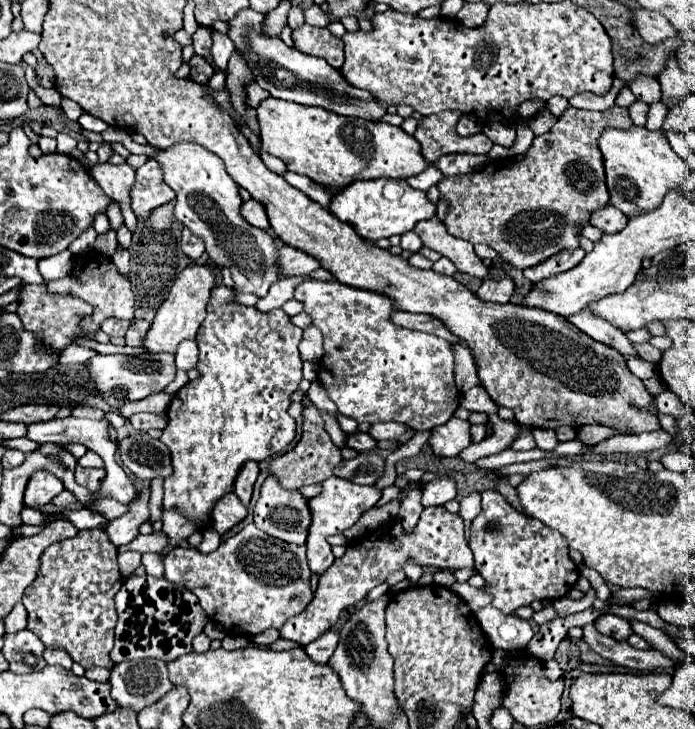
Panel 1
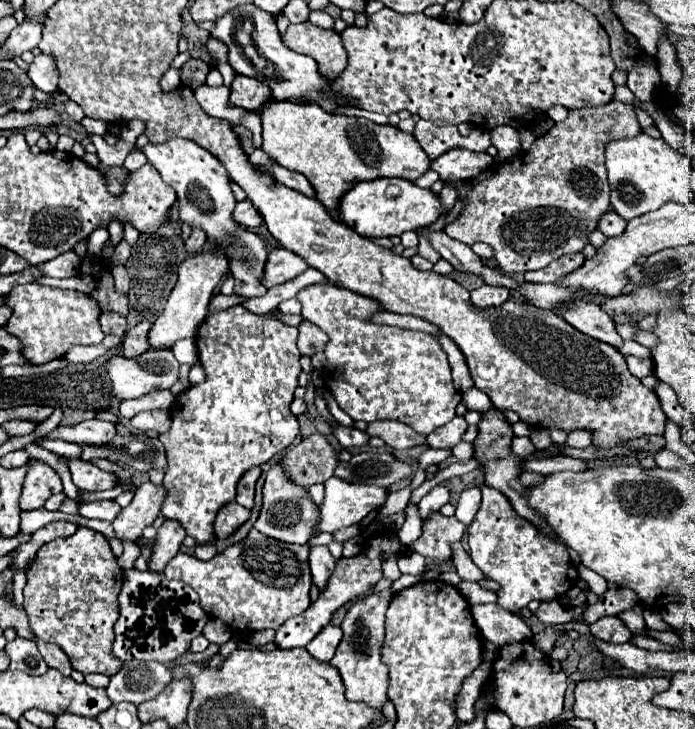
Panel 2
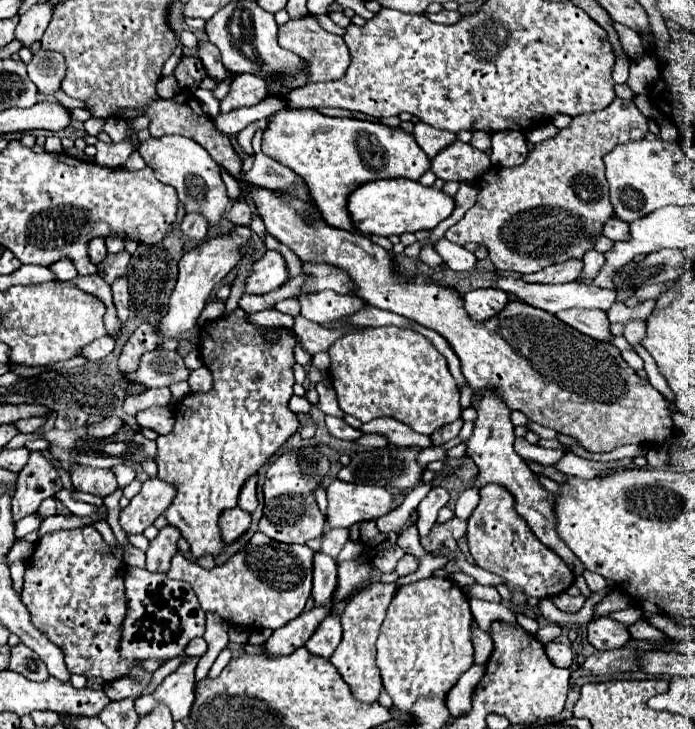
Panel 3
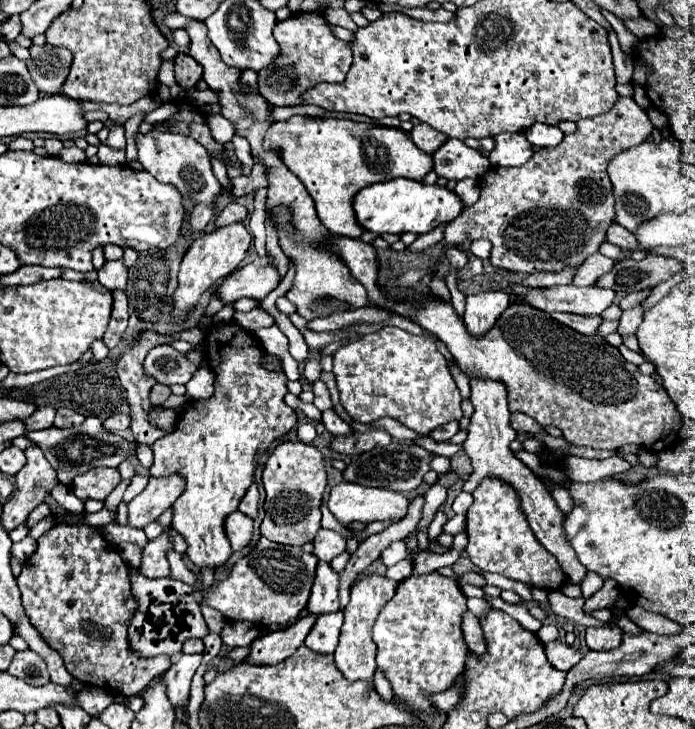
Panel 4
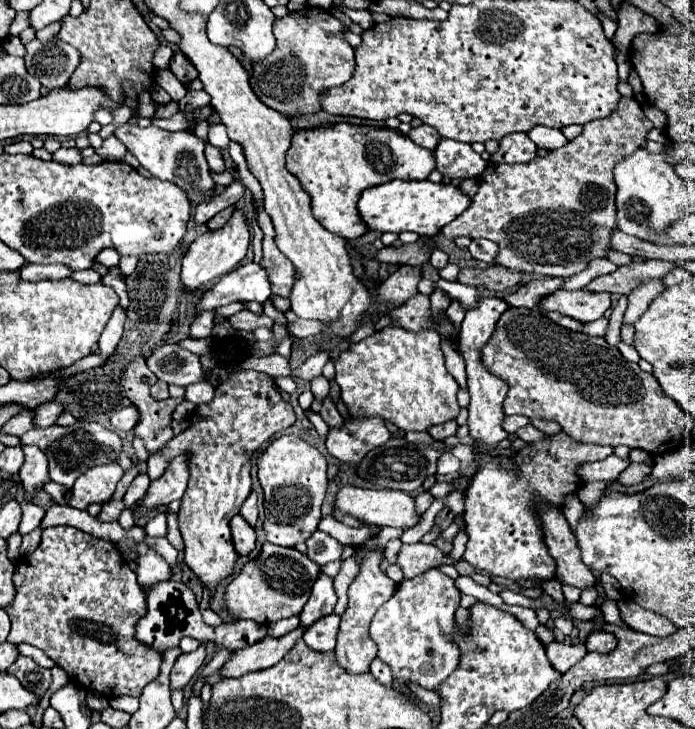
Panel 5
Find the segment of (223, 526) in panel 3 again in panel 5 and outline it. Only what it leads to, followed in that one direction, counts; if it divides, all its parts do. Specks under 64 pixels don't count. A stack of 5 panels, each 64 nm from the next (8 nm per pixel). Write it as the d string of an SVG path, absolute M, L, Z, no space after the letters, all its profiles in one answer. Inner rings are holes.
M236 514L230 520L230 530L232 530L232 540L234 540L236 552L238 554L248 554L254 548L254 542L256 542L254 528L240 514Z

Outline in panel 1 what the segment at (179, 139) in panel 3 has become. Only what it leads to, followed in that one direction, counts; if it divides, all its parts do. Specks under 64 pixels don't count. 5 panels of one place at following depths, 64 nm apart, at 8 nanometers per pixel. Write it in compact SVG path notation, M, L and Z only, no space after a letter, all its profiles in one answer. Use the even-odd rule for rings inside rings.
M188 142L160 150L156 160L164 170L164 182L168 182L176 192L176 218L204 240L206 252L216 266L226 266L232 272L234 288L238 292L264 296L268 288L282 278L276 260L276 238L270 232L252 228L252 224L242 220L240 208L244 200L238 184L224 170L224 162L214 152Z

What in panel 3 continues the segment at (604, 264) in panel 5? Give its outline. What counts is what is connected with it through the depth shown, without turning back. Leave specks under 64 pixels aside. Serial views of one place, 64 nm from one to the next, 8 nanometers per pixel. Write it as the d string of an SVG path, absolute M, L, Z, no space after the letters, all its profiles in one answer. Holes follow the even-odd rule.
M588 250L582 260L584 260L584 270L582 270L584 278L594 276L598 272L598 268L604 264L604 256L600 252L596 252L596 250Z

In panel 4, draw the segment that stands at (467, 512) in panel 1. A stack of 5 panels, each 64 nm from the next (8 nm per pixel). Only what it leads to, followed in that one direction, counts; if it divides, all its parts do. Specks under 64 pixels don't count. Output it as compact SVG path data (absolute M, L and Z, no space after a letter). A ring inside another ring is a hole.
M460 492L460 494L456 496L456 500L454 500L452 508L454 508L454 512L456 512L456 514L466 514L466 512L468 512L468 508L472 506L472 502L474 502L474 496L472 496L470 492Z

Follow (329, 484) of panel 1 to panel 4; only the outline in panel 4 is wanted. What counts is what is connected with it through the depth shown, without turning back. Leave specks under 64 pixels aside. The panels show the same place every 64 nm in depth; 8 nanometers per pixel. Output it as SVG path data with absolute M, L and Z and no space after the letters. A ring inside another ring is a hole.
M340 482L330 490L328 510L334 518L348 526L356 520L374 522L388 518L404 518L408 508L408 498L400 492L386 488L366 488L352 482ZM318 562L316 580L308 600L308 612L310 614L336 612L340 608L338 584L340 584L340 574L332 572L330 562Z

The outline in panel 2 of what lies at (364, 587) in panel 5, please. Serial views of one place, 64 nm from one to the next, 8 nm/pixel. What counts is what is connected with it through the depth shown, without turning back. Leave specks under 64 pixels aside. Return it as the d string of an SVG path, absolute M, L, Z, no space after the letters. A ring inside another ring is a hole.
M384 590L380 594L370 594L354 602L342 622L344 638L338 644L334 658L330 660L330 664L338 668L344 680L346 698L366 702L376 710L380 710L388 702L388 666L382 662L380 648L384 642L384 614L388 610L390 600L392 590Z

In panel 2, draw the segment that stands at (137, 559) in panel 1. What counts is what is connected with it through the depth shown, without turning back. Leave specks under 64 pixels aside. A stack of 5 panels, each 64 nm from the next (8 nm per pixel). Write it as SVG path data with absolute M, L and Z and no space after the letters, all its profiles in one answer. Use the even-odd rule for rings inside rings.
M126 541L122 543L124 551L120 558L117 559L117 562L124 572L128 572L128 570L134 568L134 562L136 562L136 558L141 554L141 551L135 542Z

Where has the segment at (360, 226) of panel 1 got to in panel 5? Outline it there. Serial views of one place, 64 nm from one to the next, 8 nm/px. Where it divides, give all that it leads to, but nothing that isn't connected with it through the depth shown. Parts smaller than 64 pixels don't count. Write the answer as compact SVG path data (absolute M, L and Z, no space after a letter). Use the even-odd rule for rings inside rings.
M394 180L382 186L372 186L362 192L358 200L358 212L364 224L376 232L416 232L418 236L434 236L454 218L458 218L468 206L470 198L452 184L434 182L406 182Z

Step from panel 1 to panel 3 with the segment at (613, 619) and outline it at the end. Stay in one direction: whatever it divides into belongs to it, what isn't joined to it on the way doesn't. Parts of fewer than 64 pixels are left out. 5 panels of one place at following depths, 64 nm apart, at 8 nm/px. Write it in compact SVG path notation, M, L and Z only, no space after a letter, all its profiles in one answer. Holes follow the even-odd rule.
M606 616L588 622L586 630L588 630L588 642L598 650L622 648L630 640L628 628Z

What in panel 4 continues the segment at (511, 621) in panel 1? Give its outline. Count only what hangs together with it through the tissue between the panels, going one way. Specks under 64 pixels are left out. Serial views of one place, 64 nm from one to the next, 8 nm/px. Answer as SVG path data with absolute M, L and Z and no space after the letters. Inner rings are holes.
M468 598L468 610L476 616L476 618L484 618L488 612L494 610L492 604L488 604L484 598Z

